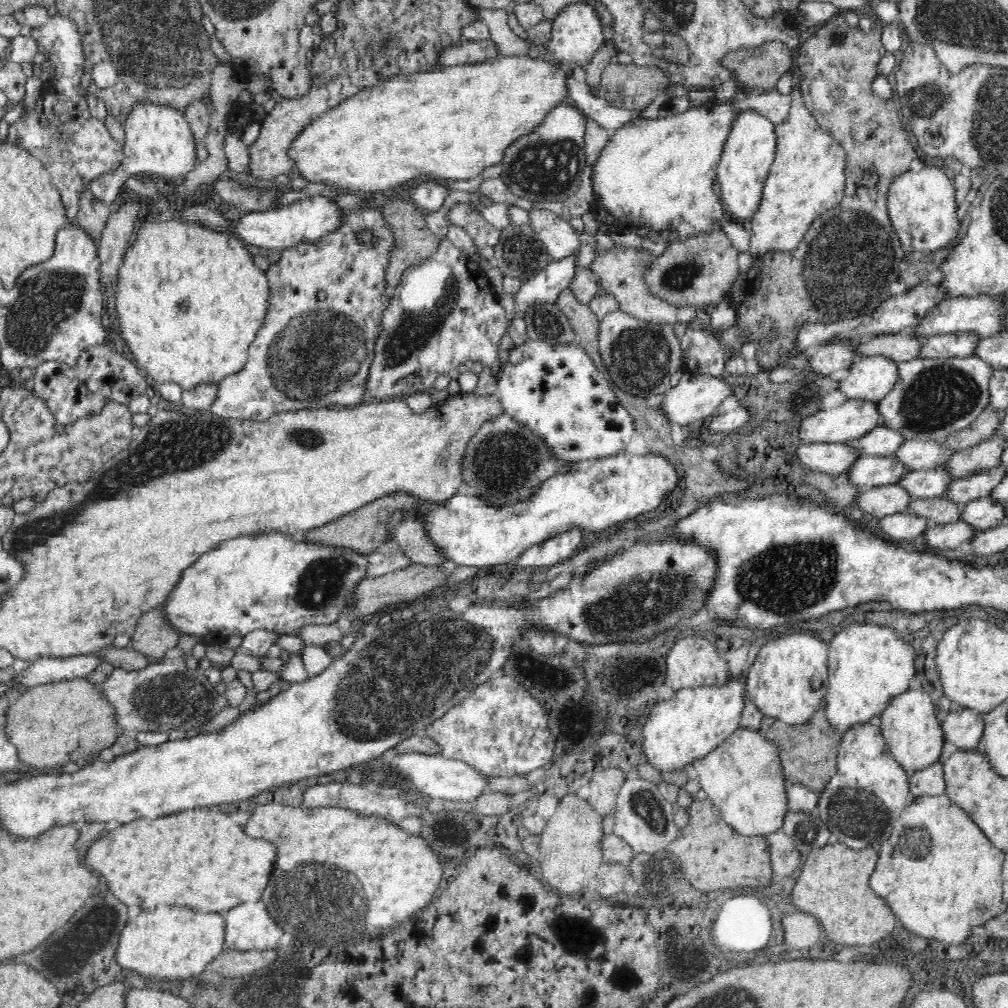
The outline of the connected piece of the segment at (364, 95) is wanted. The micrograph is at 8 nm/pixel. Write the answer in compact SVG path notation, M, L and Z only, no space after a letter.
M502 55L486 59L480 64L462 64L452 65L448 67L440 67L432 72L411 73L405 76L389 79L387 82L379 83L378 86L365 88L362 92L352 95L348 100L344 100L342 104L328 110L318 120L314 120L312 124L308 124L302 129L302 135L295 141L291 148L291 158L298 164L298 168L302 170L302 174L308 180L314 180L314 183L324 180L324 182L332 182L338 188L356 188L356 190L366 190L367 193L374 194L380 190L388 190L388 188L396 188L402 186L410 180L418 180L418 178L440 178L444 181L448 180L469 180L480 176L483 170L504 163L507 151L521 139L532 135L534 130L538 130L548 114L560 106L562 102L572 103L572 95L568 89L568 78L574 74L575 64L570 64L559 60L558 64L554 64L552 60L544 60L540 56L533 58L531 55Z

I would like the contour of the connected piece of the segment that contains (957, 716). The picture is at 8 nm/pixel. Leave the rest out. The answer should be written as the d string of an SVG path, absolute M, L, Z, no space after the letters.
M954 706L941 725L945 740L955 744L959 750L981 749L985 726L982 713Z

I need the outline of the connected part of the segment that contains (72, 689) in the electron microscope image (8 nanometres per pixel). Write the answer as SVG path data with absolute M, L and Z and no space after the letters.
M72 677L62 682L40 684L34 688L27 688L21 696L10 704L8 718L6 718L6 731L8 737L18 747L20 759L24 764L43 770L46 767L60 768L68 762L80 762L81 759L93 760L104 748L116 744L123 730L118 723L116 707L110 703L107 694L92 684L87 677Z

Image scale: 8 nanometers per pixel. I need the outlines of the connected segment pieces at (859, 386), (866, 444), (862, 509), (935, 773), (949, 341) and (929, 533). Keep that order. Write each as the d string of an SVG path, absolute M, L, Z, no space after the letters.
M884 354L861 355L852 362L850 374L840 381L840 392L846 394L846 398L868 399L872 401L882 400L888 392L894 388L894 384L900 380L900 367L898 361Z
M878 426L874 430L870 430L868 434L862 438L850 440L848 443L856 445L858 449L862 449L862 454L876 456L894 456L896 450L906 442L906 437L902 431L888 428L886 426Z
M902 483L889 484L862 492L852 509L857 514L871 514L881 519L894 513L908 513L913 499L912 493Z
M940 757L926 768L910 774L910 792L914 797L939 795L945 792L944 762L944 758Z
M976 331L932 335L925 338L920 357L974 356L981 339Z
M958 519L953 523L933 524L924 532L926 546L936 549L956 548L964 542L971 542L977 534L976 527Z

